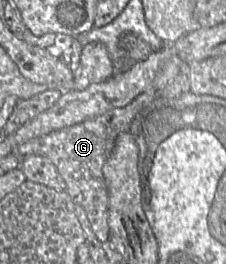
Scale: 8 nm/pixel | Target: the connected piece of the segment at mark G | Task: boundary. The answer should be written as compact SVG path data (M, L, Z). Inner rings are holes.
M148 88L124 107L114 108L81 123L31 139L17 148L16 153L21 158L37 155L49 159L54 164L65 181L65 191L75 204L84 210L94 235L103 243L108 242L110 236L109 195L103 166L114 148L118 135L129 130L136 115L148 106L158 93L153 88Z

